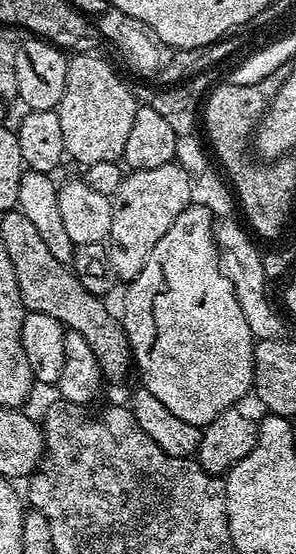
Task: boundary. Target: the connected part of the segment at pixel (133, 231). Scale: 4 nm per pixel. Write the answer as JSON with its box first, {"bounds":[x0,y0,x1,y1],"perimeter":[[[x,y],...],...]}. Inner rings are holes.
{"bounds":[105,161,192,284],"perimeter":[[[176,161],[169,164],[161,164],[161,168],[145,168],[124,173],[121,184],[115,194],[110,195],[111,207],[113,208],[113,224],[109,228],[109,236],[105,243],[109,252],[109,260],[113,263],[113,272],[120,283],[130,284],[145,268],[147,254],[157,248],[157,240],[173,228],[173,220],[185,212],[187,206],[192,205],[192,178]]]}

